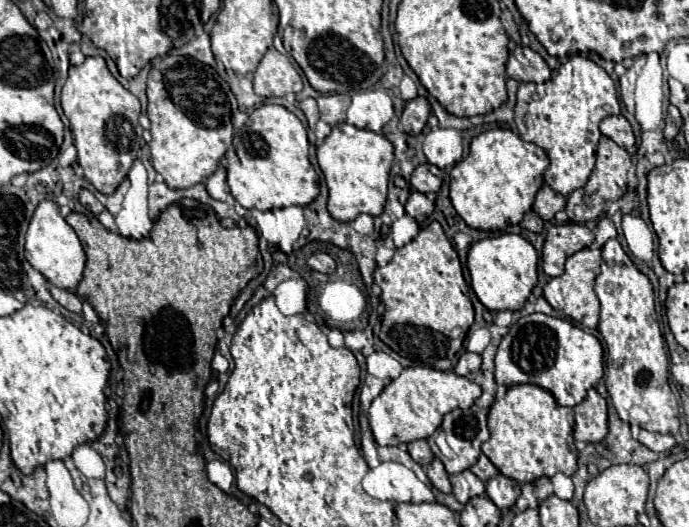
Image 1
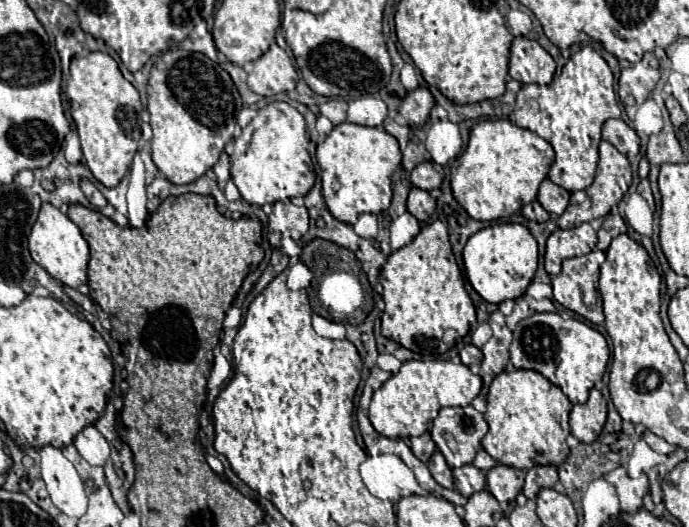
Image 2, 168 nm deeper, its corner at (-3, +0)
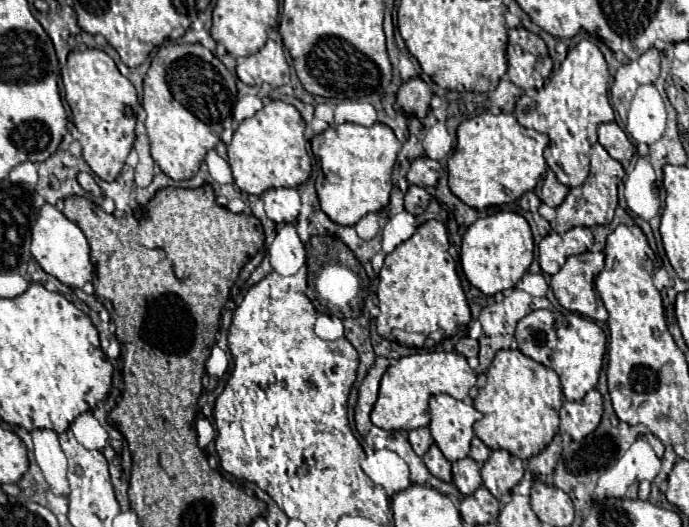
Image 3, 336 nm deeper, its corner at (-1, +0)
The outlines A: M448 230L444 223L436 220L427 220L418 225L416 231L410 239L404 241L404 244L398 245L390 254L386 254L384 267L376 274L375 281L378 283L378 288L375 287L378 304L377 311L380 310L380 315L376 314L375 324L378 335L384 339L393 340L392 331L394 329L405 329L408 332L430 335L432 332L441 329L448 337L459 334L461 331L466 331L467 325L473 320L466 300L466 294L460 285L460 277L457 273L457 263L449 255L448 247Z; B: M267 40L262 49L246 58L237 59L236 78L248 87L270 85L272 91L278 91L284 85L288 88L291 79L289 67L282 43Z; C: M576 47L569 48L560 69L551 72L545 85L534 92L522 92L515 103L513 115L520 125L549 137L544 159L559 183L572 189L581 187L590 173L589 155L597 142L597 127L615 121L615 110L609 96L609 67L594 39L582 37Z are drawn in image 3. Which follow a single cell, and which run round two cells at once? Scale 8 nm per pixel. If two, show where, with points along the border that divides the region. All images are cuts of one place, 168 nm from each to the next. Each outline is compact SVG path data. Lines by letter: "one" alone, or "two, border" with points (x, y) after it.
A: one
B: one
C: one

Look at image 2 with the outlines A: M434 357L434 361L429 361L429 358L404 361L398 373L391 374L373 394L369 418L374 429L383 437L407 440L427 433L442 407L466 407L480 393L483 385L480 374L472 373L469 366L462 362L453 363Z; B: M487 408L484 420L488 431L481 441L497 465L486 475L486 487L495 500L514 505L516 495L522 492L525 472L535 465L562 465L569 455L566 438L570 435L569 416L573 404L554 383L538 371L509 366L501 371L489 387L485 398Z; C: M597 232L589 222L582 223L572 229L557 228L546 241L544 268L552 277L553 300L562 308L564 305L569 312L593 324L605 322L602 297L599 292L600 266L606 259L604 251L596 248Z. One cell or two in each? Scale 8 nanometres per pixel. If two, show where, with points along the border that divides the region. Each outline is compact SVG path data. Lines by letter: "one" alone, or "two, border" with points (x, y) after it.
A: one
B: two, border (497, 462), (515, 466), (524, 472)
C: two, border (595, 248), (585, 254), (566, 258), (561, 263), (560, 270), (552, 277)

